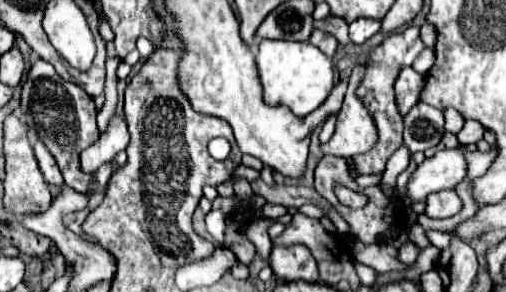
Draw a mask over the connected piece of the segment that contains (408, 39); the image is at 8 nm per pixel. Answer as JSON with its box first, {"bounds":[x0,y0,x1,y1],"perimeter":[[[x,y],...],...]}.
{"bounds":[349,26,425,174],"perimeter":[[[409,26],[403,32],[391,34],[387,36],[379,46],[371,48],[365,56],[365,76],[361,80],[361,84],[357,86],[357,98],[363,102],[363,106],[367,106],[371,118],[375,118],[375,126],[379,130],[379,138],[375,142],[375,146],[367,152],[367,154],[359,154],[355,158],[349,160],[349,166],[355,174],[381,174],[385,170],[385,162],[389,160],[389,156],[399,150],[403,146],[403,116],[397,110],[395,104],[395,92],[393,92],[393,84],[397,80],[397,74],[405,68],[411,66],[413,60],[419,56],[419,52],[425,48],[425,44],[419,38],[419,28],[417,26]]]}

